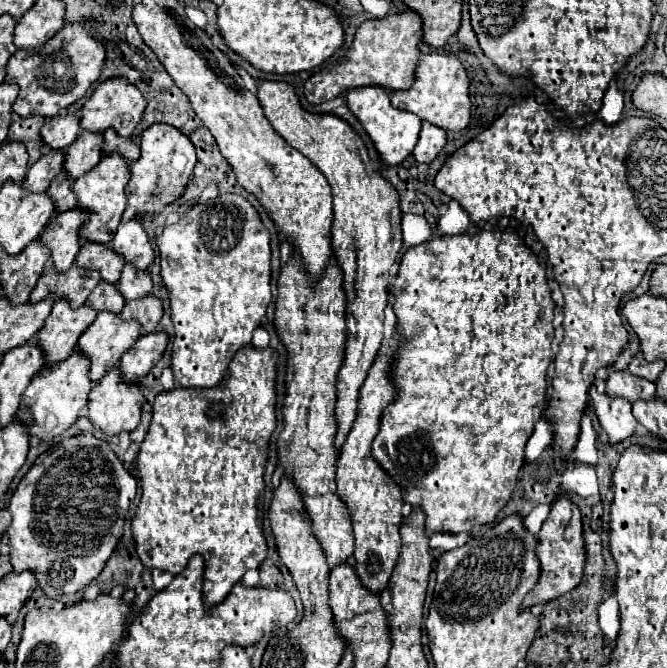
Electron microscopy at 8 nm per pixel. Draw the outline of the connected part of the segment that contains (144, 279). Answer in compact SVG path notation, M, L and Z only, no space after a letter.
M124 264L118 280L118 290L124 296L124 300L144 298L152 292L152 278L148 272L140 272L132 264Z

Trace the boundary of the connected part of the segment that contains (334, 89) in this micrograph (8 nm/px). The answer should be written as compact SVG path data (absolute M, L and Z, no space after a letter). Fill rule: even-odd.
M402 12L402 14L390 14L382 20L368 20L364 22L346 50L344 58L338 60L338 64L328 66L326 70L314 74L304 84L304 96L310 104L322 104L326 100L334 100L336 96L360 88L360 86L382 86L384 90L406 90L414 82L414 66L418 62L418 56L422 54L418 50L418 44L422 42L422 20L416 16L416 12Z

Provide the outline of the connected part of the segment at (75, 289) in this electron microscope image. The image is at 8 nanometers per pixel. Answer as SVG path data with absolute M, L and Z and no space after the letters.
M72 266L62 274L50 272L38 278L38 284L30 294L30 302L40 302L46 296L54 296L54 298L66 298L70 308L78 308L86 302L88 294L92 292L92 288L98 286L98 282L100 282L98 272L80 270L76 266Z

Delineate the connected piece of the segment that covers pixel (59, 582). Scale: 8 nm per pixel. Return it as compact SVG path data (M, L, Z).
M80 434L64 438L54 444L46 454L38 456L34 466L22 478L10 498L12 522L8 526L10 538L10 564L16 574L30 570L36 574L38 586L48 598L72 594L86 588L100 576L106 560L114 552L122 538L122 526L126 512L136 498L136 480L122 466L108 442L94 438L92 434Z

